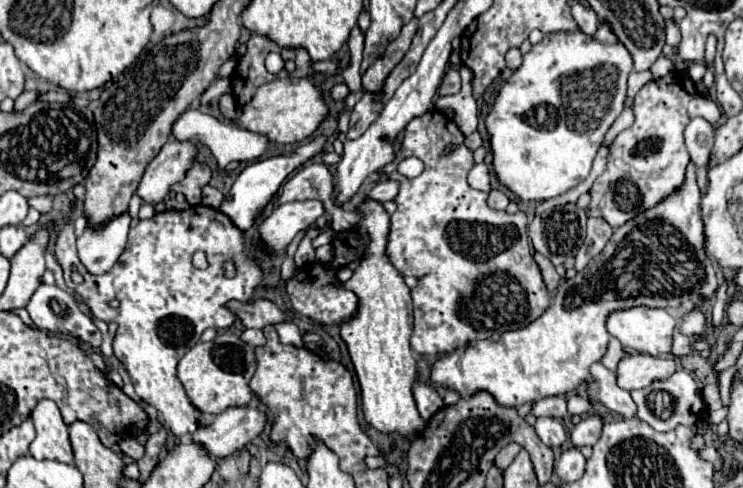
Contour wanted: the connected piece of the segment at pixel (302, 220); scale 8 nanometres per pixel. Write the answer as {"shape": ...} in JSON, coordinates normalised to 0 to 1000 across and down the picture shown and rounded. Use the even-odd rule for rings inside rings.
{"shape":[[[415,408],[415,412],[390,412],[382,420],[374,420],[369,436],[353,453],[347,465],[353,494],[361,506],[361,518],[374,523],[382,518],[390,494],[398,486],[401,473],[415,469],[436,441],[433,412]]]}

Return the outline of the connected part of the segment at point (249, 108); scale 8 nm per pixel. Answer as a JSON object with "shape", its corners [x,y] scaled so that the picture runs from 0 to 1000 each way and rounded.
{"shape":[[[388,158],[347,178],[345,195],[326,223],[318,252],[334,268],[361,277],[366,293],[404,293],[417,281],[439,240],[441,215],[433,186],[415,158]]]}

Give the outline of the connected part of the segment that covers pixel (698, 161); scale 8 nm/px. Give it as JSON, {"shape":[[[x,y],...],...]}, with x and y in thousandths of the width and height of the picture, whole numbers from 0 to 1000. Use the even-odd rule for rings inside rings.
{"shape":[[[937,240],[926,252],[923,260],[923,301],[926,314],[931,322],[931,334],[937,338],[937,371],[945,395],[950,395],[953,387],[953,326],[956,326],[956,309],[961,301],[961,260]]]}

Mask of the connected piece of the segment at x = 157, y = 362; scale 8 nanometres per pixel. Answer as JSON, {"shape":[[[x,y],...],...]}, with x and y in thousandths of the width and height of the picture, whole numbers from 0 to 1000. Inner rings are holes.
{"shape":[[[277,420],[253,424],[253,436],[258,457],[245,469],[234,465],[237,477],[229,477],[234,469],[226,469],[226,494],[221,494],[221,502],[210,502],[210,510],[194,510],[194,502],[183,494],[183,465],[175,469],[172,502],[178,498],[178,510],[167,510],[156,543],[140,564],[121,564],[108,539],[97,449],[83,461],[73,494],[73,523],[86,551],[89,584],[110,609],[127,650],[137,654],[140,662],[159,666],[151,699],[153,727],[170,752],[178,781],[183,777],[183,809],[213,838],[221,875],[237,895],[261,887],[272,855],[272,846],[253,822],[248,793],[237,773],[237,748],[245,732],[245,719],[258,715],[280,670],[312,670],[320,650],[304,633],[304,621],[312,613],[326,621],[336,617],[353,580],[350,531],[336,518],[336,494],[328,473],[318,469],[318,461],[312,461],[301,436]],[[264,510],[272,510],[280,523],[283,547],[275,555],[258,543],[258,518]],[[307,531],[318,535],[320,543],[320,564],[315,572],[304,572],[299,555],[299,543]],[[97,543],[102,543],[110,559],[110,584],[94,576]],[[148,613],[162,617],[159,633],[148,633]]]}

